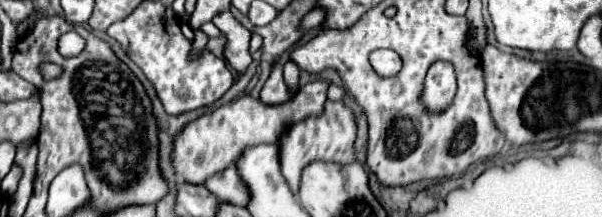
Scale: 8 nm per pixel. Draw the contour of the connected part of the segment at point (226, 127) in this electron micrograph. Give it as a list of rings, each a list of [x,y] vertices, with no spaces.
[[[325,80],[309,82],[303,88],[299,88],[291,100],[279,106],[263,104],[259,98],[245,94],[233,100],[231,104],[225,104],[209,114],[199,116],[175,134],[171,152],[175,174],[191,184],[203,184],[215,172],[225,170],[229,164],[235,164],[235,160],[241,156],[245,148],[257,146],[261,142],[273,144],[291,124],[305,120],[305,116],[321,116],[323,104],[327,100],[327,88],[329,84]]]

